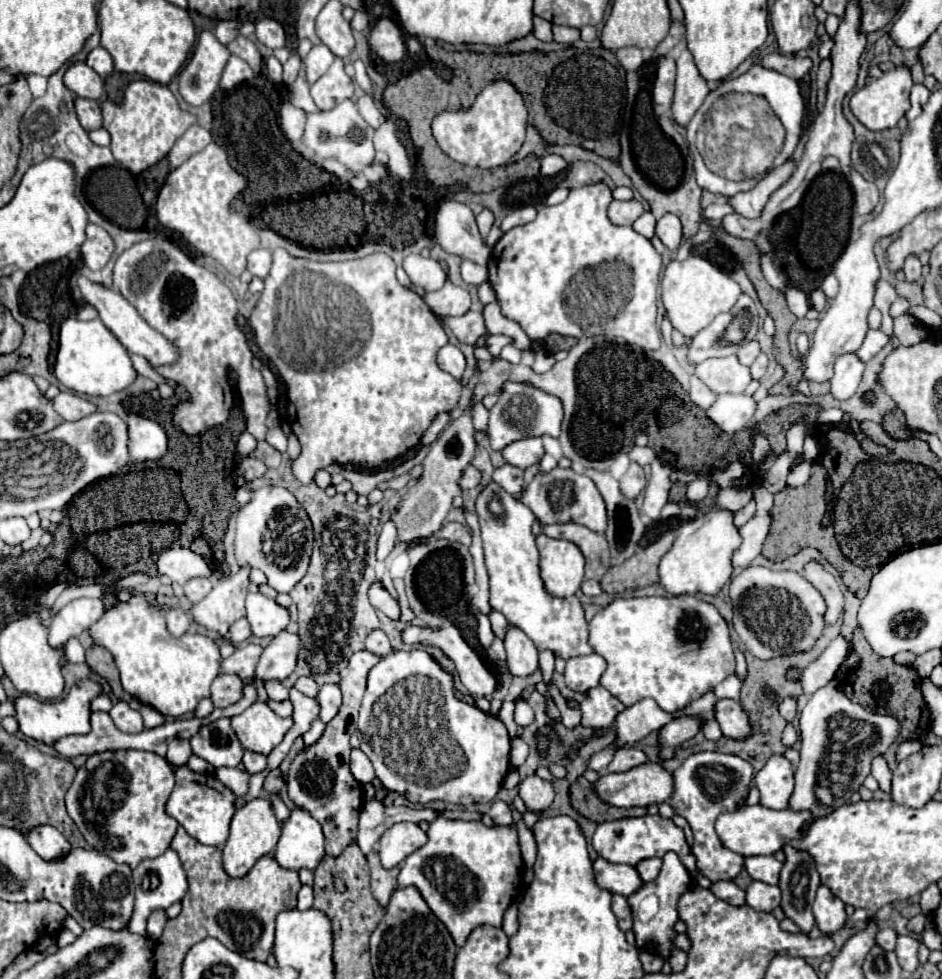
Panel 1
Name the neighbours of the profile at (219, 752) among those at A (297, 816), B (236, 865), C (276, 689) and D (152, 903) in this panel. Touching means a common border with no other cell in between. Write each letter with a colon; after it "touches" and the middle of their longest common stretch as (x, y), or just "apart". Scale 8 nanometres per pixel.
A: apart
B: apart
C: apart
D: apart

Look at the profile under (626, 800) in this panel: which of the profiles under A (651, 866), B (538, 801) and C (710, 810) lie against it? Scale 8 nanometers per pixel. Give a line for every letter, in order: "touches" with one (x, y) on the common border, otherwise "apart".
A: apart
B: apart
C: touches (672, 787)

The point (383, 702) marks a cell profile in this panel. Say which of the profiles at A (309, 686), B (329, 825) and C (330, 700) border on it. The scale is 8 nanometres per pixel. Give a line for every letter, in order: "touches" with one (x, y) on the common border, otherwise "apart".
A: apart
B: touches (363, 695)
C: apart

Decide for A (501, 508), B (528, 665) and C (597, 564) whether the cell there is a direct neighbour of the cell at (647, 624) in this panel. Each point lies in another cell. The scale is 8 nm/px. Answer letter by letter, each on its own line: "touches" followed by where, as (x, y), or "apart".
A: touches (588, 636)
B: apart
C: apart

